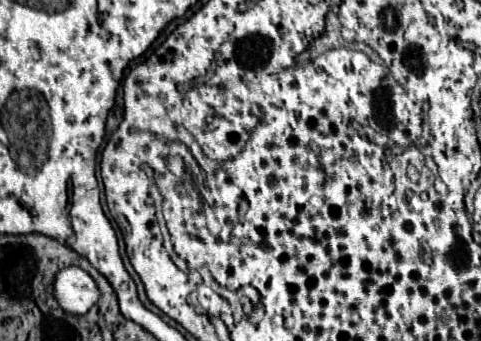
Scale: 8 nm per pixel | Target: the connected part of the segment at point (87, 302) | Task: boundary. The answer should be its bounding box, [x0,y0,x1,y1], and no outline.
[53,266,100,316]

